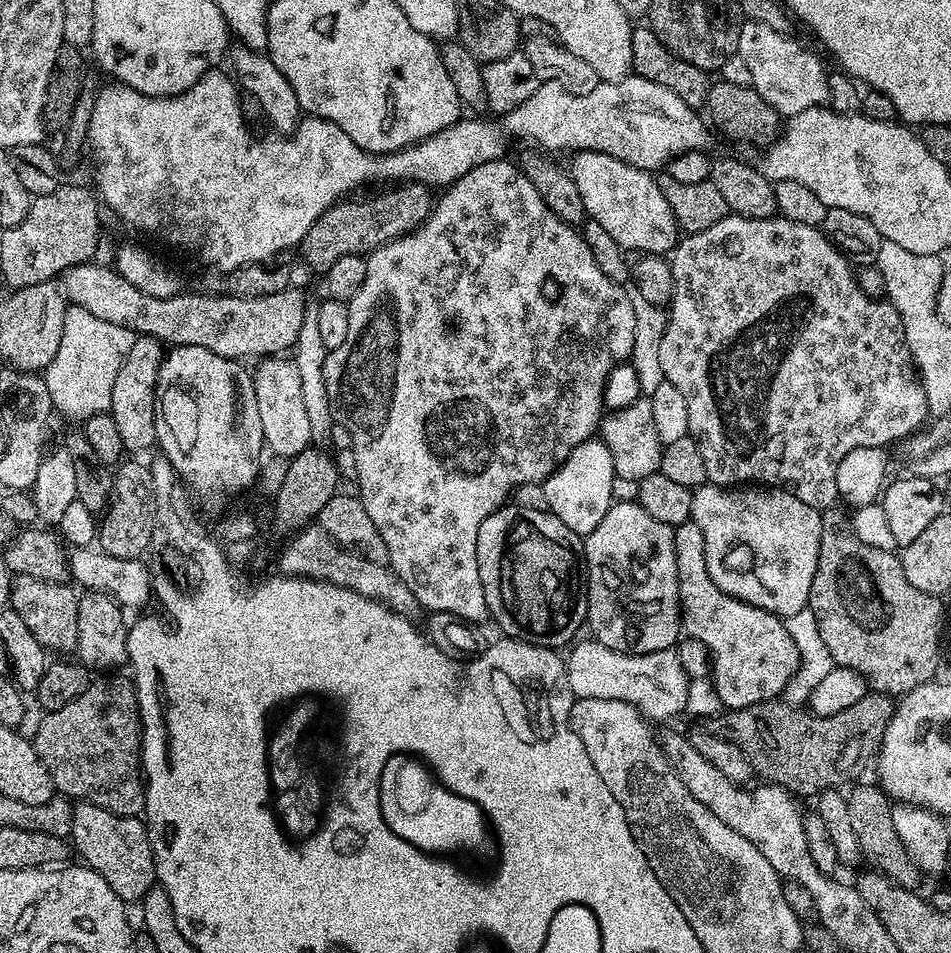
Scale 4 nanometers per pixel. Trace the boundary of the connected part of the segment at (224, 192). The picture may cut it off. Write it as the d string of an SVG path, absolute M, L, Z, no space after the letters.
M213 70L206 73L198 78L188 90L177 96L147 96L125 84L108 82L105 88L101 87L96 93L96 101L94 102L93 112L90 114L86 141L87 147L92 147L92 160L96 163L97 185L95 184L95 187L98 189L99 199L105 205L108 203L126 223L133 224L138 231L145 232L146 235L153 236L154 239L161 240L162 243L169 244L170 247L177 248L178 251L185 252L186 255L193 256L196 260L201 260L208 268L217 268L220 274L233 272L235 268L241 268L247 264L263 264L271 261L273 259L271 256L276 256L279 252L286 251L287 248L295 249L302 242L306 230L310 230L310 226L314 226L314 222L318 222L318 218L326 209L334 206L339 200L345 199L349 194L359 193L363 189L360 188L363 184L388 186L393 182L411 182L429 186L435 186L435 184L447 186L453 184L458 178L462 178L462 174L474 170L474 166L482 166L482 162L501 159L507 153L504 151L507 150L512 136L516 140L529 140L529 145L539 146L544 150L552 150L550 148L572 148L571 150L579 152L598 151L602 154L610 155L611 158L621 159L622 162L628 163L630 166L640 167L643 171L651 174L656 172L655 168L663 169L668 161L678 154L705 151L709 147L707 144L711 142L713 136L705 117L697 109L691 108L686 102L682 102L682 98L678 98L678 94L674 94L674 90L666 90L666 86L658 86L658 82L650 82L641 76L629 74L622 80L606 80L596 84L594 90L590 90L590 94L570 94L570 90L558 86L558 82L541 80L538 90L534 90L534 94L530 94L530 98L526 98L526 102L522 102L522 106L503 113L499 118L492 118L496 120L482 120L486 118L467 120L467 118L461 118L456 123L451 124L446 130L442 130L425 140L420 140L417 144L411 144L397 152L377 154L362 150L357 144L350 142L350 138L346 134L342 134L342 130L338 126L334 126L332 122L324 120L320 116L305 115L299 124L296 125L296 128L293 129L291 135L269 134L270 136L252 137L252 132L248 129L251 128L249 121L244 119L244 115L240 110L240 96L238 95L237 85L228 72L226 74L220 71Z

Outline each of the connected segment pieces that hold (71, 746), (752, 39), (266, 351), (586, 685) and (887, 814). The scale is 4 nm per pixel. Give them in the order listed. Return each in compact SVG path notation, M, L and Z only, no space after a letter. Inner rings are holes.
M112 674L109 680L93 679L86 694L66 702L62 710L44 712L36 728L36 753L46 766L52 787L59 795L73 801L102 806L119 816L140 816L144 811L144 781L140 762L140 707L136 687L127 675Z
M745 19L738 34L738 55L746 61L752 75L752 87L781 117L797 116L802 110L827 105L828 72L824 64L808 48L803 48L790 35L772 30L762 22Z
M93 262L67 268L60 273L58 283L69 305L84 307L96 318L114 323L115 326L126 327L141 336L152 336L165 346L202 346L202 350L210 350L210 354L218 354L227 360L243 361L244 356L263 358L287 353L298 338L303 319L310 311L310 305L304 301L303 294L291 286L285 286L274 294L265 296L202 296L198 292L181 290L172 297L151 297L120 276L115 267L96 266Z
M595 638L587 639L573 643L572 653L566 656L568 690L575 699L610 698L626 702L652 722L668 720L685 711L689 678L672 648L634 656L631 652L610 650L610 646Z
M875 783L872 784L860 784L846 796L850 810L850 826L854 826L854 834L858 834L863 859L869 860L872 863L869 865L875 871L890 878L890 882L894 882L900 888L919 889L922 873L918 865L910 858L906 846L902 846L902 838L898 838L898 830L894 830L893 801L883 788Z

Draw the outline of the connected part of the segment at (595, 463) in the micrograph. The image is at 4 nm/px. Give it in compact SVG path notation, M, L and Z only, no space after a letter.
M593 438L582 442L573 450L570 458L566 458L566 462L562 462L543 481L548 511L566 522L574 534L582 538L588 536L613 506L611 490L616 476L614 460L610 458L610 450L606 450L603 439Z

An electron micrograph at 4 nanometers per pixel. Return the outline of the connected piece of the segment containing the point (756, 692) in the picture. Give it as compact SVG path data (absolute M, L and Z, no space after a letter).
M687 520L685 524L677 524L674 528L674 558L678 562L678 594L680 595L680 610L682 613L682 628L691 639L702 642L702 646L708 648L708 655L710 657L710 679L715 684L718 698L721 705L725 709L731 710L734 708L745 708L746 706L754 706L761 704L767 700L777 699L783 693L784 688L790 683L793 675L796 674L800 668L800 656L798 646L794 644L793 638L790 636L790 630L787 629L785 621L781 617L772 612L766 611L764 608L747 604L745 601L740 601L736 597L732 597L728 593L724 593L718 586L712 584L710 573L706 566L706 547L703 541L702 531L698 528L695 522Z

